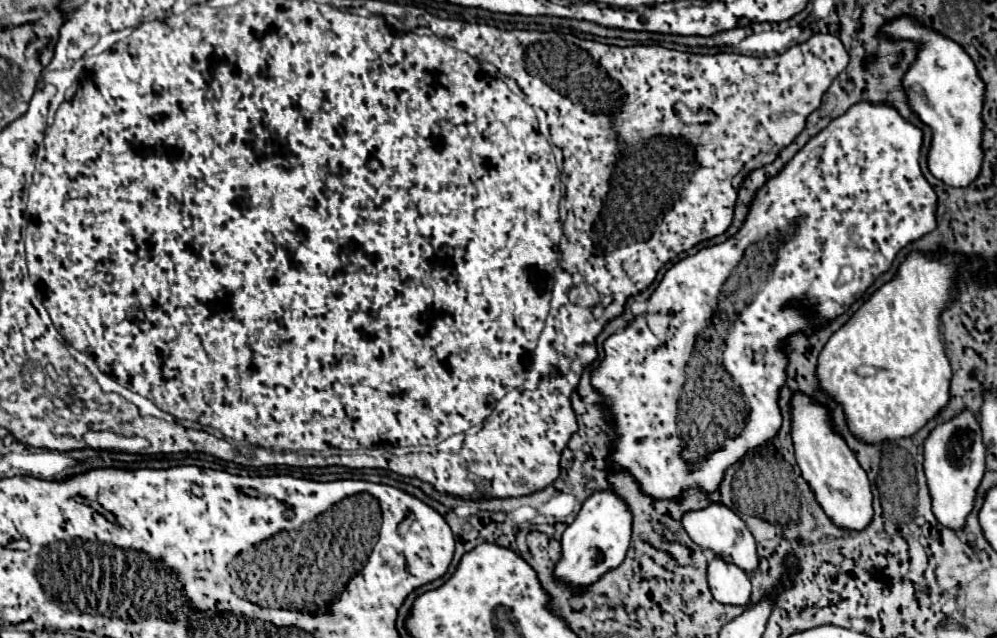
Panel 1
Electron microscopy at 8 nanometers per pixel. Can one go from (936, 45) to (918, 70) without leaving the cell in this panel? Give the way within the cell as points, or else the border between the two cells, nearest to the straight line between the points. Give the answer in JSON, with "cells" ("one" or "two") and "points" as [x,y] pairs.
{"cells":"one","points":[[930,56]]}

